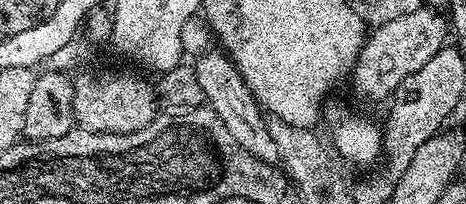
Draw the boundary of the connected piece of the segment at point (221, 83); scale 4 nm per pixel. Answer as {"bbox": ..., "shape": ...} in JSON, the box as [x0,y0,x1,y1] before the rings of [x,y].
{"bbox":[193,51,277,163],"shape":[[[207,51],[193,62],[193,67],[194,78],[200,83],[200,91],[204,91],[206,104],[214,108],[216,115],[220,115],[224,127],[232,131],[232,139],[236,139],[236,143],[240,143],[244,151],[256,155],[256,159],[271,163],[277,162],[276,143],[272,143],[272,135],[268,135],[264,110],[246,86],[242,73],[235,67],[229,56],[222,51],[219,53]]]}

